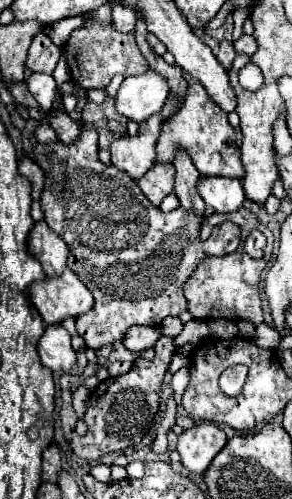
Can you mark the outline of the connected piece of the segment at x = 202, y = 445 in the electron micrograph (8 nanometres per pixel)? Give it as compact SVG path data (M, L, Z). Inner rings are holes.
M196 422L178 436L182 464L196 474L204 474L214 456L224 448L226 434L216 422Z

